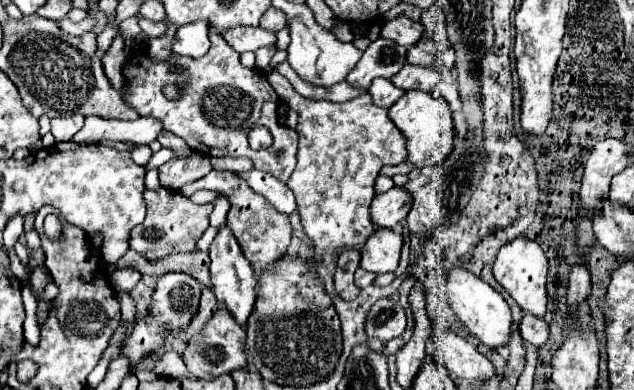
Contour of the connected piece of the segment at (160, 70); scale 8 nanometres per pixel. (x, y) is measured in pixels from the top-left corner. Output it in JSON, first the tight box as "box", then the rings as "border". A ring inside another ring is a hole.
{"box":[123,28,297,184],"border":[[[211,28],[211,48],[203,58],[177,58],[173,54],[173,64],[185,66],[183,74],[169,74],[169,62],[157,62],[145,50],[137,50],[131,54],[133,58],[123,68],[123,76],[127,82],[127,92],[123,100],[137,110],[139,116],[151,116],[163,122],[163,128],[181,136],[191,148],[207,156],[245,156],[253,162],[257,170],[273,174],[277,180],[287,184],[295,160],[297,160],[297,134],[287,126],[279,124],[277,108],[279,96],[265,80],[257,68],[245,68],[239,62],[239,54]],[[167,84],[183,84],[183,92],[175,100],[167,100],[163,88]],[[271,122],[273,144],[267,150],[251,150],[249,146],[249,130],[253,126],[267,126]],[[277,150],[283,150],[281,156],[275,156]]]}

